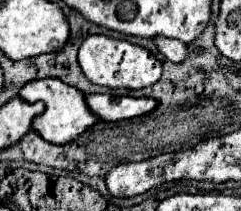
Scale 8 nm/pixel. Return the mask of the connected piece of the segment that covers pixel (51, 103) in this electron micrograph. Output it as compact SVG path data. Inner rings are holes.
M41 78L41 80L33 80L33 82L27 82L17 98L25 100L25 102L43 102L45 104L45 110L43 114L39 114L39 118L33 118L31 122L31 128L47 142L53 142L53 144L65 144L65 142L71 142L73 138L77 138L79 134L83 134L89 126L93 126L93 122L97 122L97 118L93 118L93 114L89 114L87 106L85 106L85 94L79 92L77 88L57 80L57 78Z

